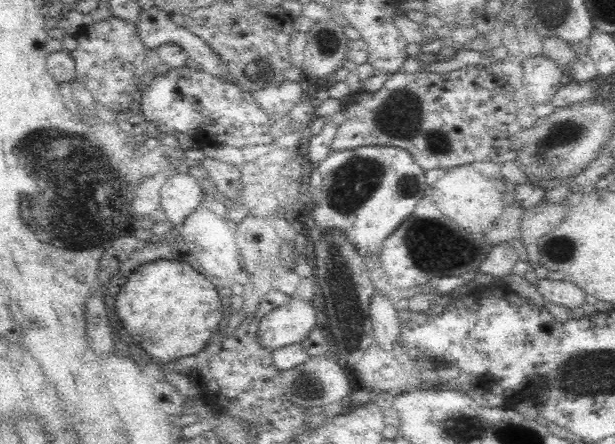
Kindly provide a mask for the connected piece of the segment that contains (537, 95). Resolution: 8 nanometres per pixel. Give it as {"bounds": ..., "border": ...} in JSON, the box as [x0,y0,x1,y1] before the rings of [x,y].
{"bounds":[519,57,566,103],"border":[[[528,57],[522,65],[522,86],[519,91],[536,103],[548,103],[548,99],[551,100],[553,93],[566,80],[565,65],[558,67],[556,61],[548,57]]]}

